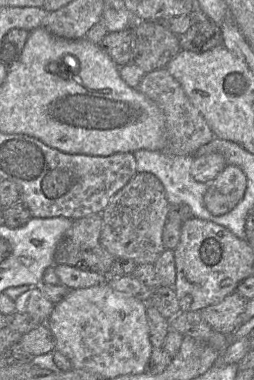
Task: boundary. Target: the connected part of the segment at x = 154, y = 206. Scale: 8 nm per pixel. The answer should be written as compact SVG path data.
M137 172L129 182L121 188L110 200L102 212L102 230L100 242L114 257L133 260L137 265L154 264L165 250L162 235L168 220L170 204L165 189L160 180L152 173Z

